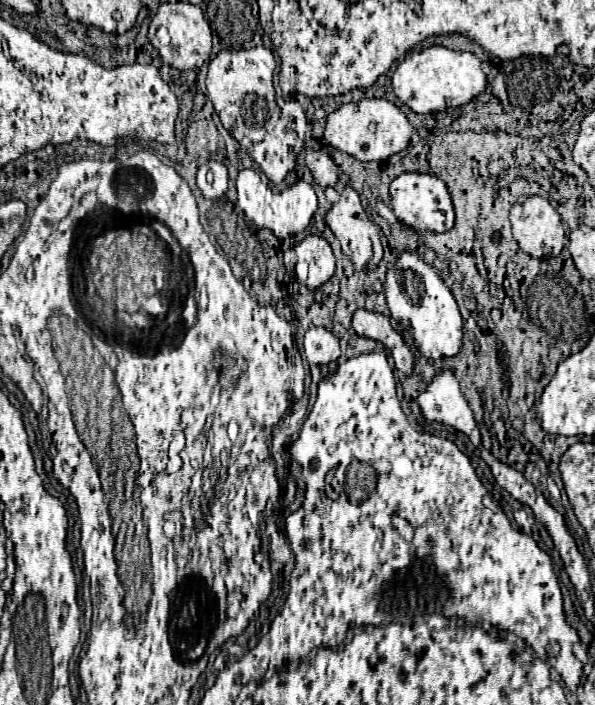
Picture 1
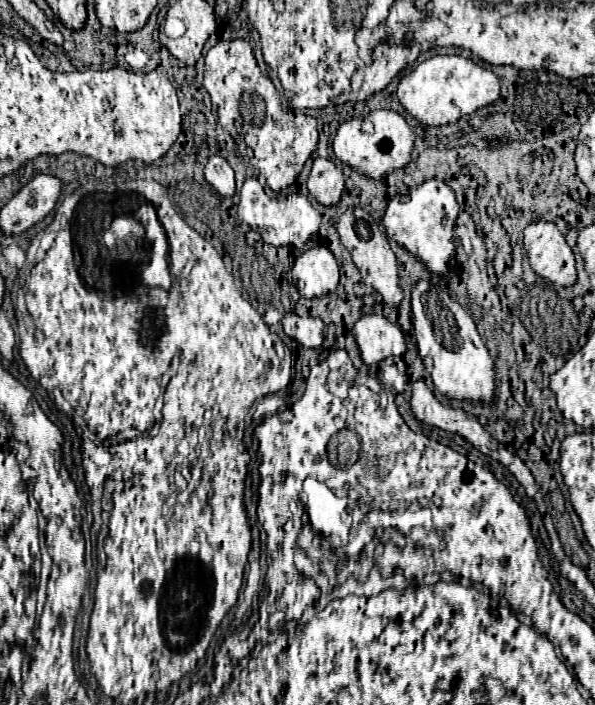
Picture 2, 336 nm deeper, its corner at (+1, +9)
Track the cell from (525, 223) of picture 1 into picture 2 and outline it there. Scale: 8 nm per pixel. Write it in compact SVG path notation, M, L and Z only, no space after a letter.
M531 222L523 230L523 242L531 268L541 278L547 278L559 286L571 286L577 280L573 252L553 222Z

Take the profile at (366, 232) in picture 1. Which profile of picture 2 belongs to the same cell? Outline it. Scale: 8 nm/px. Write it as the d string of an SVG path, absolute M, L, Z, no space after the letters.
M359 206L347 208L337 222L337 232L341 236L341 244L351 252L351 258L353 258L355 266L359 268L363 282L371 284L383 296L383 300L387 304L399 306L399 302L403 300L403 292L399 288L399 278L397 278L397 258L395 258L387 238L379 230L377 222L369 216L369 212L365 212Z

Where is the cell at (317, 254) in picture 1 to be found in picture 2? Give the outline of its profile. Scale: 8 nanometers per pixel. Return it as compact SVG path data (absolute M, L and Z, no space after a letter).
M309 248L295 258L287 278L305 298L325 296L339 284L339 264L329 248Z

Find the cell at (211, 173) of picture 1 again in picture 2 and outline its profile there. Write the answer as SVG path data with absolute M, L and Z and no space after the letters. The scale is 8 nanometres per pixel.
M209 156L205 164L205 180L221 194L221 196L233 196L235 194L235 176L233 168L227 164L221 156Z

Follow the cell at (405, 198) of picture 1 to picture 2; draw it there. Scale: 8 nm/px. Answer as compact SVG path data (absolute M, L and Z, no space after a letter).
M431 178L419 184L415 190L409 190L407 194L395 196L387 206L387 212L383 216L383 226L397 244L401 244L413 256L417 256L431 272L447 274L455 258L453 226L457 214L459 214L459 204L455 200L455 192L443 180Z

